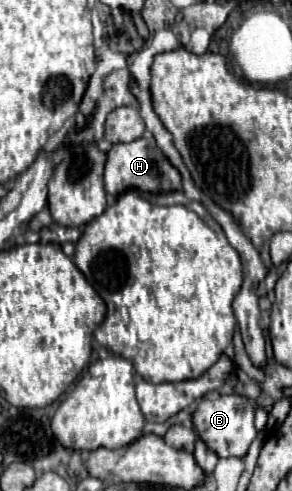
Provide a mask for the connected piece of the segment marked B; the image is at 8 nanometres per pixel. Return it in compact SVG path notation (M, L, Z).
M220 394L212 398L200 400L196 410L192 412L192 424L198 434L198 438L220 458L244 458L252 440L256 438L254 428L254 406L248 404L244 396L232 396L232 394Z

